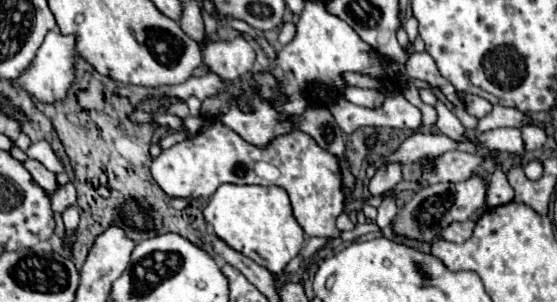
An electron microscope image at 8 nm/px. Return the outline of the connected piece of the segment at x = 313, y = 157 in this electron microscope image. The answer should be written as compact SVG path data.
M206 118L206 128L198 132L194 138L174 144L164 150L156 160L152 160L152 178L156 184L170 196L178 198L210 198L220 184L282 186L292 202L294 216L304 228L308 236L322 236L328 240L340 238L340 230L336 228L336 218L344 212L344 190L342 190L342 172L340 160L330 152L322 150L310 136L304 132L288 132L288 136L280 136L280 140L272 140L268 148L252 148L244 138L240 138L232 128L222 124L218 118Z

